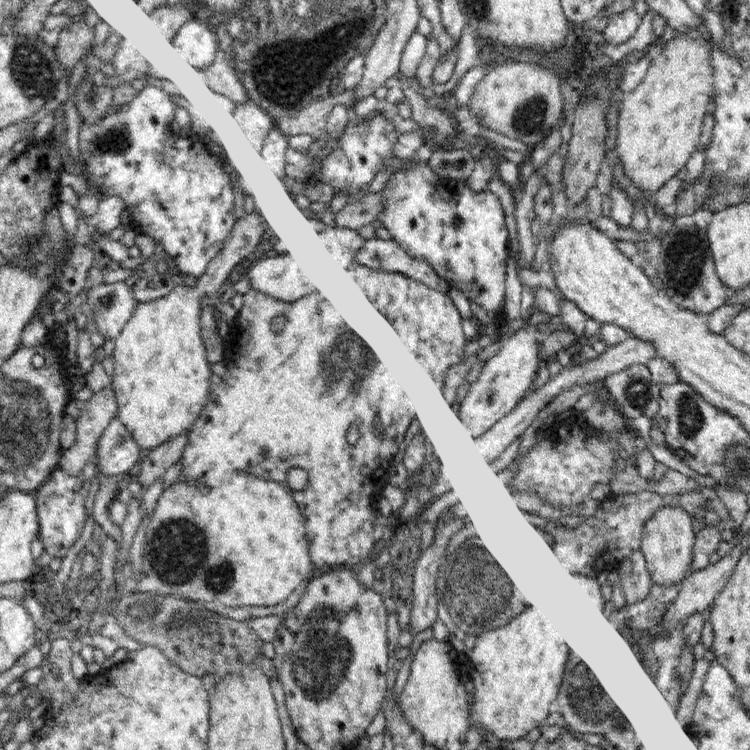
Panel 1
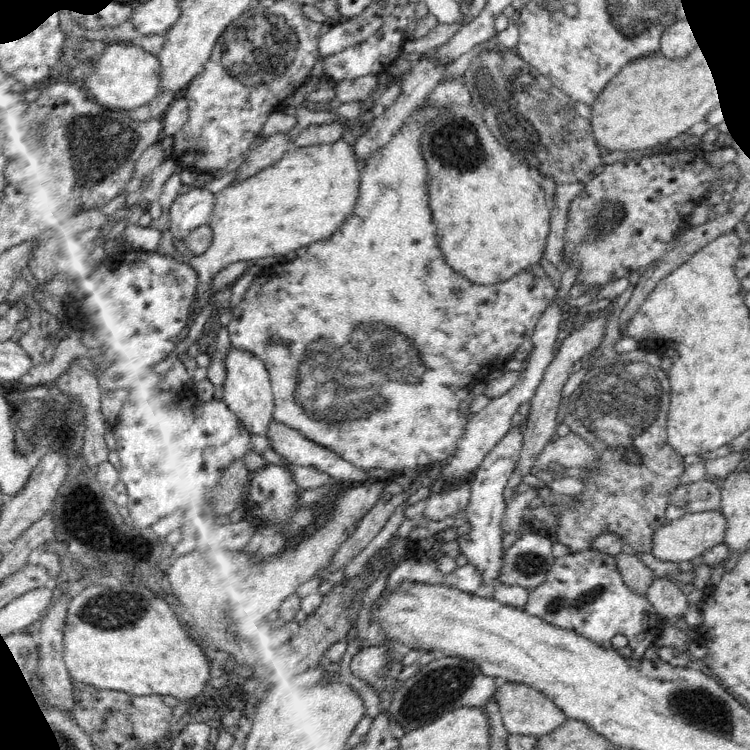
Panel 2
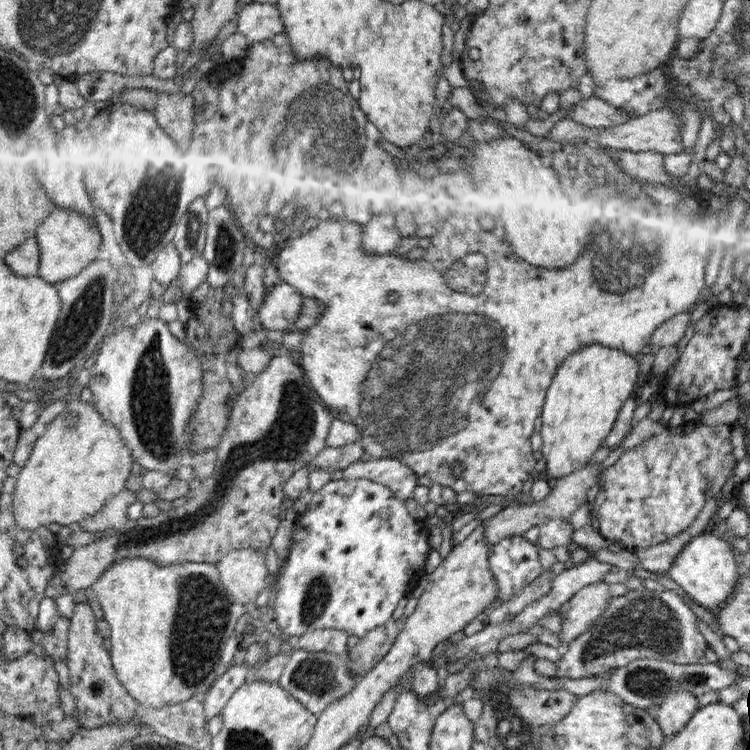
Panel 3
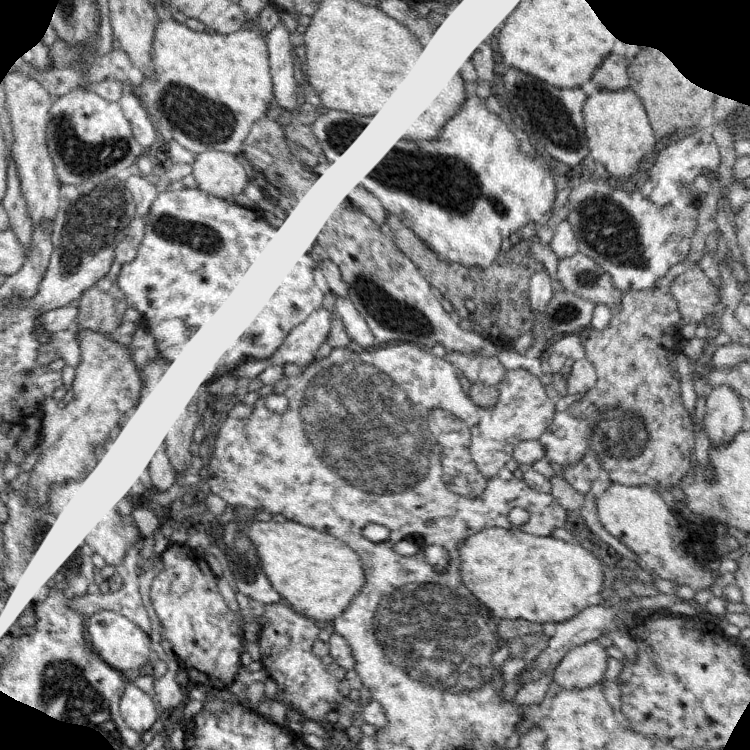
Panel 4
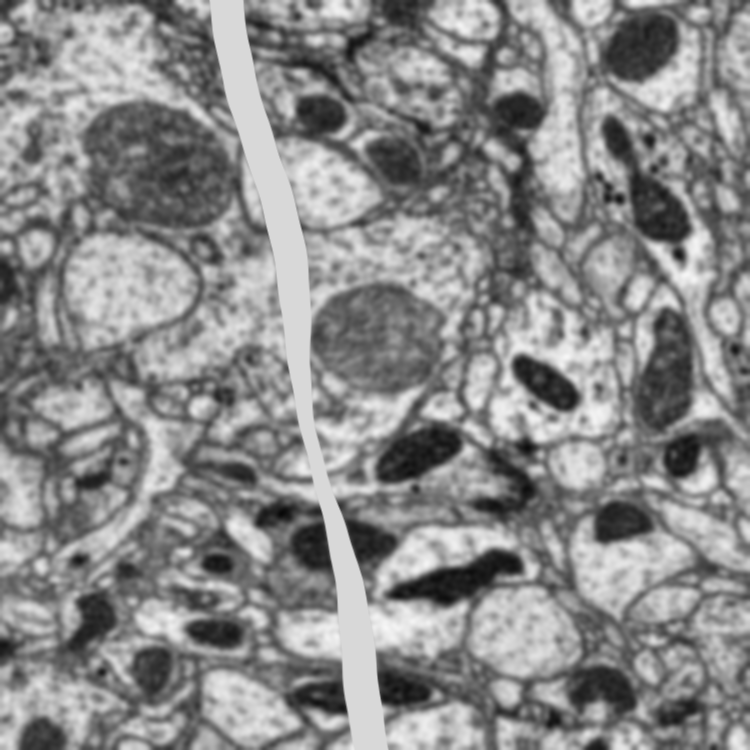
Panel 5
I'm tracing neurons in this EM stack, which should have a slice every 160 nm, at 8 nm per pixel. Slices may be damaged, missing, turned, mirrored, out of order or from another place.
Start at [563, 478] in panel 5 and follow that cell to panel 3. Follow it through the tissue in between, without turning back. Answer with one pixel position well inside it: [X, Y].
[243, 571]

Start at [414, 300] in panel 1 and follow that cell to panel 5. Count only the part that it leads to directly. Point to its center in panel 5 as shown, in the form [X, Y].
[109, 122]

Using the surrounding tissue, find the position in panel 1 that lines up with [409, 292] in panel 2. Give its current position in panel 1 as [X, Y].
[286, 451]

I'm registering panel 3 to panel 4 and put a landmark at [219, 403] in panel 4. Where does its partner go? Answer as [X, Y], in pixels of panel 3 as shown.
[455, 509]

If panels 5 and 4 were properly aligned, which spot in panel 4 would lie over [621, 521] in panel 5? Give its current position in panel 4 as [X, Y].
[209, 119]

